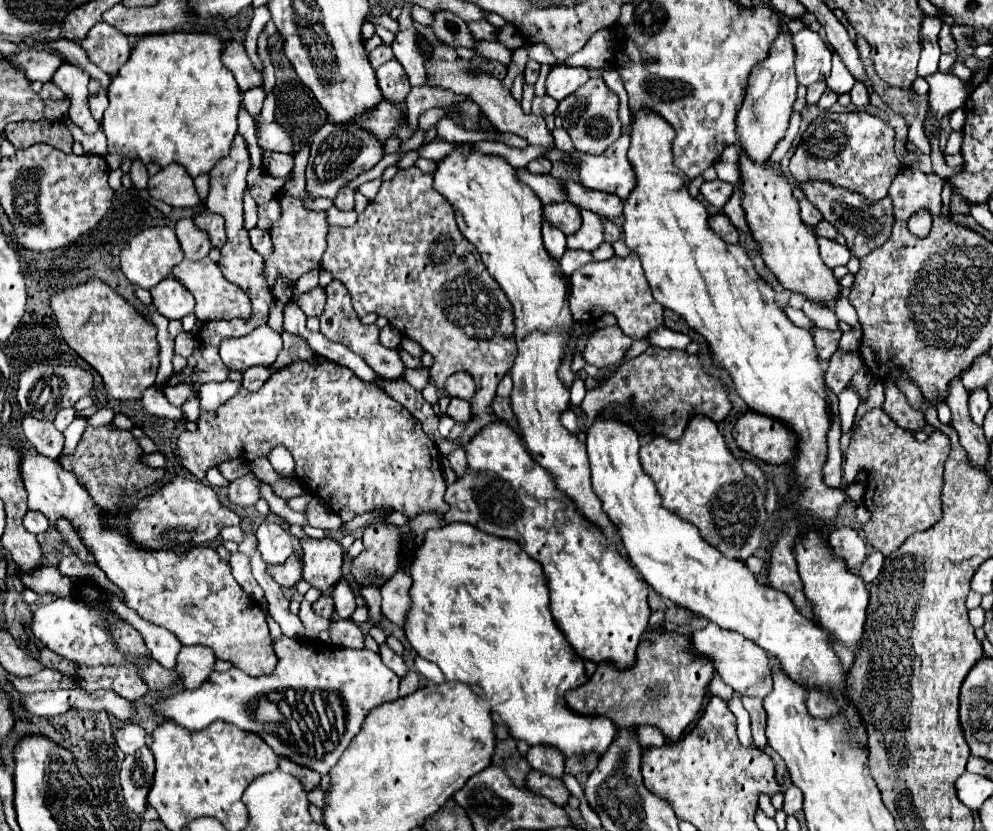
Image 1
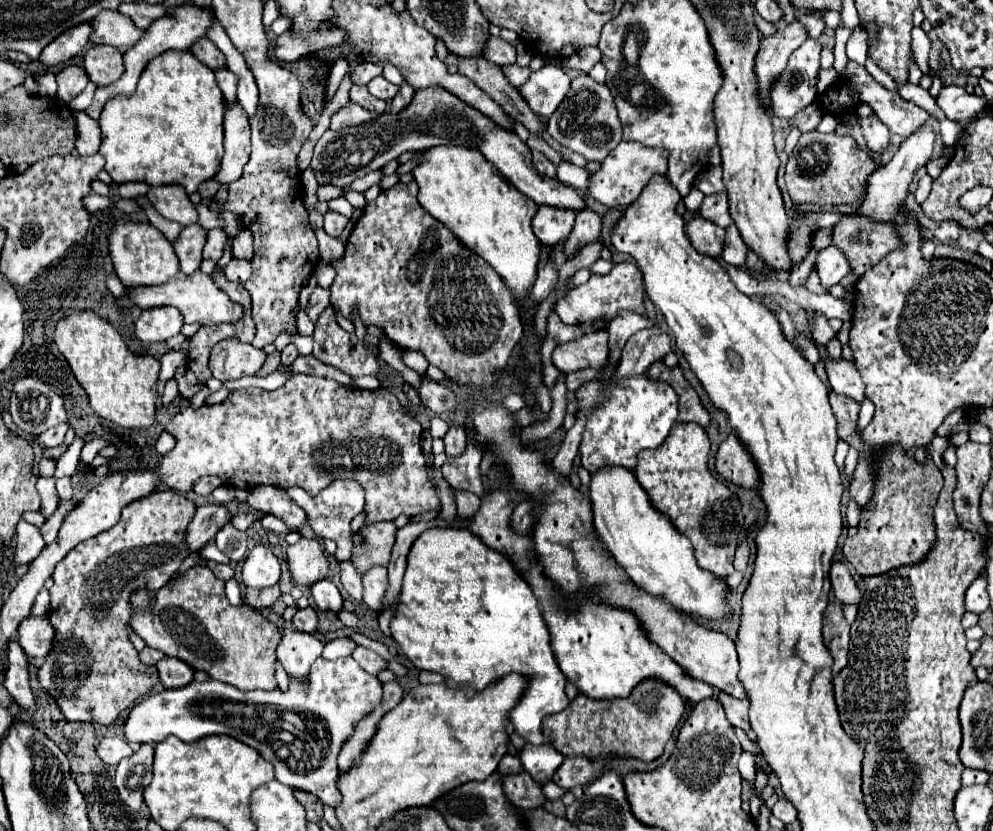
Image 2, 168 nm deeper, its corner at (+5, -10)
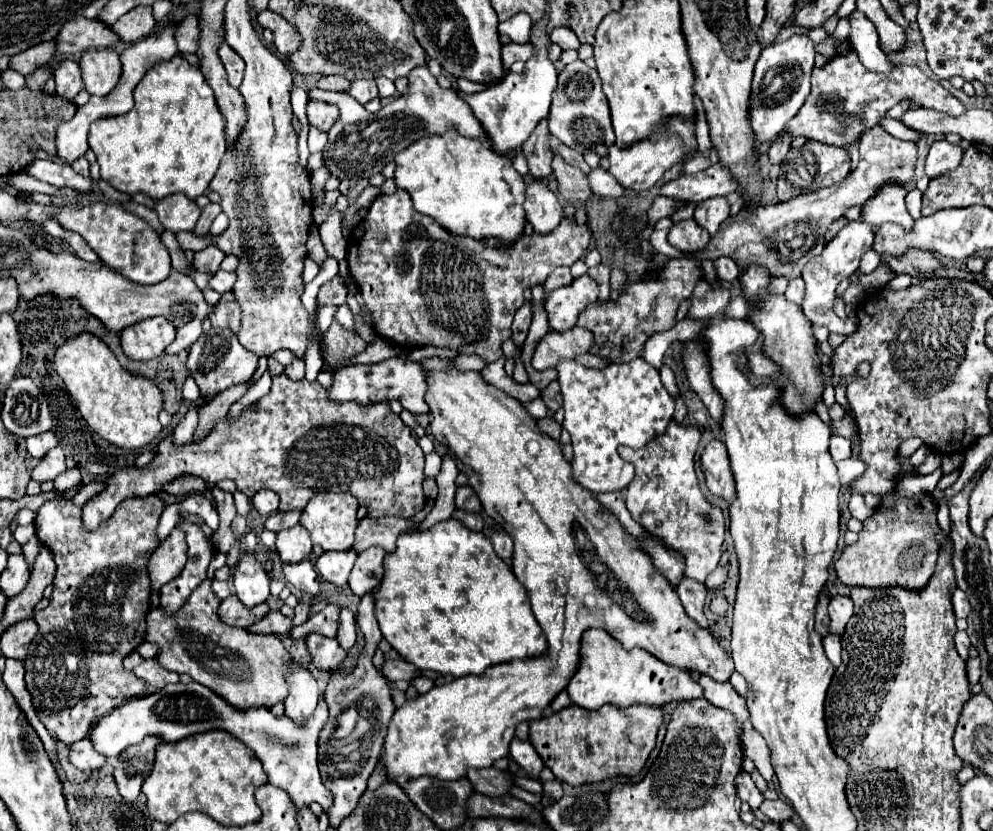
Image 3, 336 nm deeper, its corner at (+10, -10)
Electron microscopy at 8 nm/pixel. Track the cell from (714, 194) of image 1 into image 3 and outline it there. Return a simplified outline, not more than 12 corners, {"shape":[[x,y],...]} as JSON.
{"shape":[[729,201],[697,203],[693,219],[715,235],[729,217]]}

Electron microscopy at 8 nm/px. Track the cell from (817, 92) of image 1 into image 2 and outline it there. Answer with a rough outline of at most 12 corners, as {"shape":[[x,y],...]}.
{"shape":[[822,69],[818,79],[818,93],[826,91],[838,73],[834,69]]}

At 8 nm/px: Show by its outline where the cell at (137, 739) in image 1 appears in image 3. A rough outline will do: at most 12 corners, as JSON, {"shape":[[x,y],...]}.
{"shape":[[89,737],[71,745],[69,761],[77,769],[101,769],[107,759],[93,751]]}

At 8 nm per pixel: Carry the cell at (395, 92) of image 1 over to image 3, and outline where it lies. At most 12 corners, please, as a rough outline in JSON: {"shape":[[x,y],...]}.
{"shape":[[375,79],[353,81],[349,95],[361,105],[379,97]]}

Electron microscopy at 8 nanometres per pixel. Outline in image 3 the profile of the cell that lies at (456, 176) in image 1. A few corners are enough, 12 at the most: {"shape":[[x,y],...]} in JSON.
{"shape":[[451,129],[397,153],[397,187],[447,231],[513,245],[525,181]]}

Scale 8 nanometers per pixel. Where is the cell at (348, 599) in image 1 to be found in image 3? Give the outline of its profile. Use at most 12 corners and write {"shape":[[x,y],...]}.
{"shape":[[311,563],[283,565],[283,575],[299,591],[315,597],[321,591]]}

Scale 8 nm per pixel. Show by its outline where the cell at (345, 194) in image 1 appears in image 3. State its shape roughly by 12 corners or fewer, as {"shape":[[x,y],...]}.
{"shape":[[333,213],[319,233],[327,255],[343,261],[347,241]]}

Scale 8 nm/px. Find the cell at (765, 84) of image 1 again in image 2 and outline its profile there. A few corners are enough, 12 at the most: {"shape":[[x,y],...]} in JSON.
{"shape":[[800,21],[762,39],[756,55],[760,99],[766,109],[770,83],[786,69],[790,53],[806,41]]}

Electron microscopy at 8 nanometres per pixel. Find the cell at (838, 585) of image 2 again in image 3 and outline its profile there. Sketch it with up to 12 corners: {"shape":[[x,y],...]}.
{"shape":[[833,595],[829,603],[831,633],[843,633],[853,615],[847,595]]}

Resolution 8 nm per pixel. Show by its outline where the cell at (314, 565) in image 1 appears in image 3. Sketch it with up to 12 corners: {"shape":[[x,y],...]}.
{"shape":[[301,525],[279,531],[283,563],[311,561],[309,533]]}

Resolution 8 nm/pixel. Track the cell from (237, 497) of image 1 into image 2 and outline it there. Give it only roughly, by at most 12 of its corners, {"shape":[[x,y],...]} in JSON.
{"shape":[[198,507],[186,527],[188,555],[198,553],[230,519],[226,507]]}

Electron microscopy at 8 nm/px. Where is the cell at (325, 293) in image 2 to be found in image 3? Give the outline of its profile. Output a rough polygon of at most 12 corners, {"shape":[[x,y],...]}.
{"shape":[[339,277],[323,283],[319,305],[343,305],[347,289]]}

